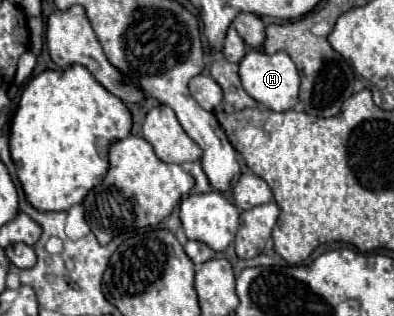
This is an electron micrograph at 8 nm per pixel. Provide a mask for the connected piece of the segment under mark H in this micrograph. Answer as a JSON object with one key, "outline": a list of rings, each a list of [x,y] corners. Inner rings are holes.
{"outline":[[[250,50],[242,62],[240,62],[240,80],[244,84],[244,90],[260,104],[264,104],[270,110],[286,112],[292,110],[298,104],[298,88],[300,88],[300,76],[286,52],[276,54],[264,54],[262,50]]]}

